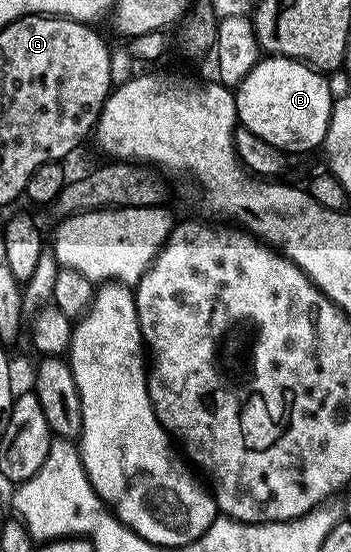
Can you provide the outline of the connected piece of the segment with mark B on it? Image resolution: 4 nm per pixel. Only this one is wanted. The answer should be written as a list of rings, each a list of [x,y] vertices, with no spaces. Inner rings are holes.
[[[266,56],[259,60],[244,76],[236,88],[234,103],[241,129],[256,132],[268,144],[286,151],[287,155],[316,151],[323,145],[328,132],[330,110],[335,99],[330,96],[330,86],[325,73],[313,70],[294,58]]]

